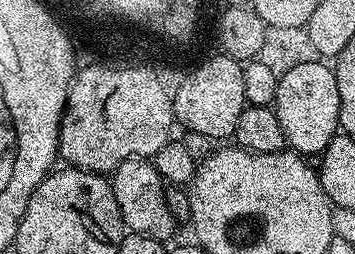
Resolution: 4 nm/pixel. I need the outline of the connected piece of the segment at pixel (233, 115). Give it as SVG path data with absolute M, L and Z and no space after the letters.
M227 54L211 55L211 60L203 62L199 68L194 68L186 77L177 81L180 86L178 95L178 114L182 117L181 127L187 132L196 131L207 135L214 142L233 137L236 122L240 122L240 114L248 107L244 98L244 80L242 78L243 65Z

